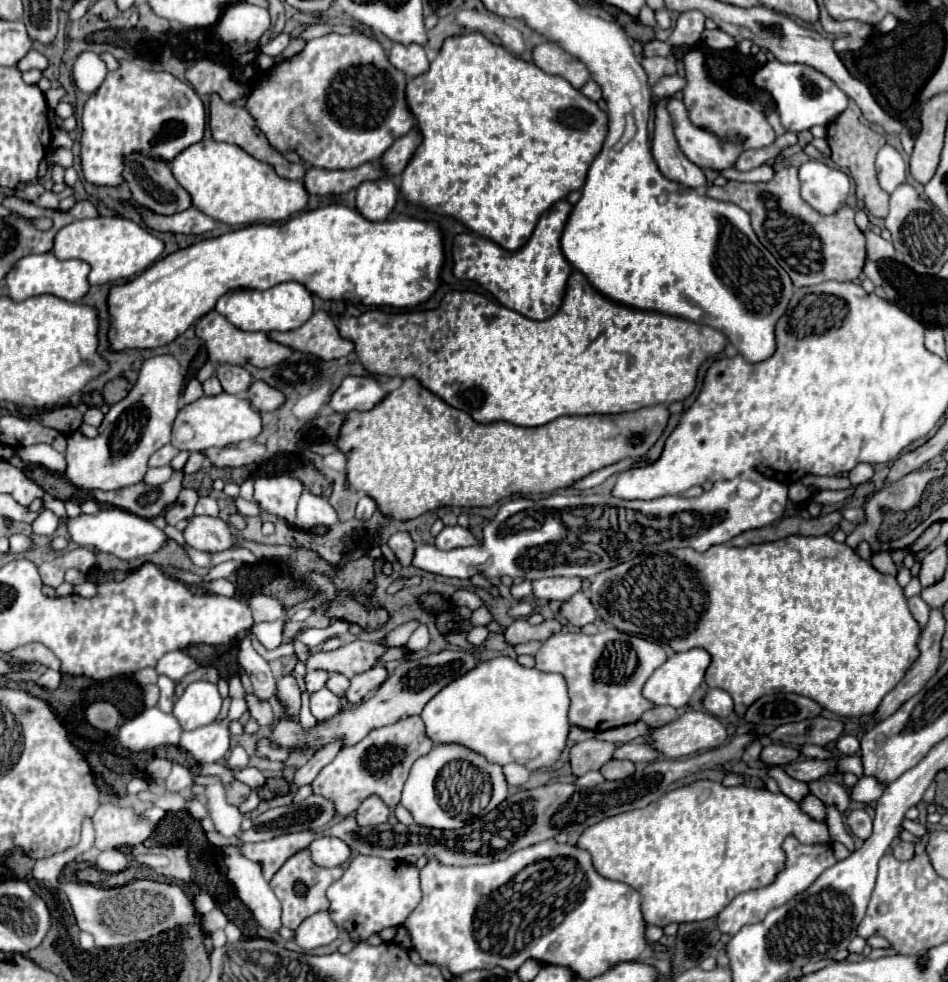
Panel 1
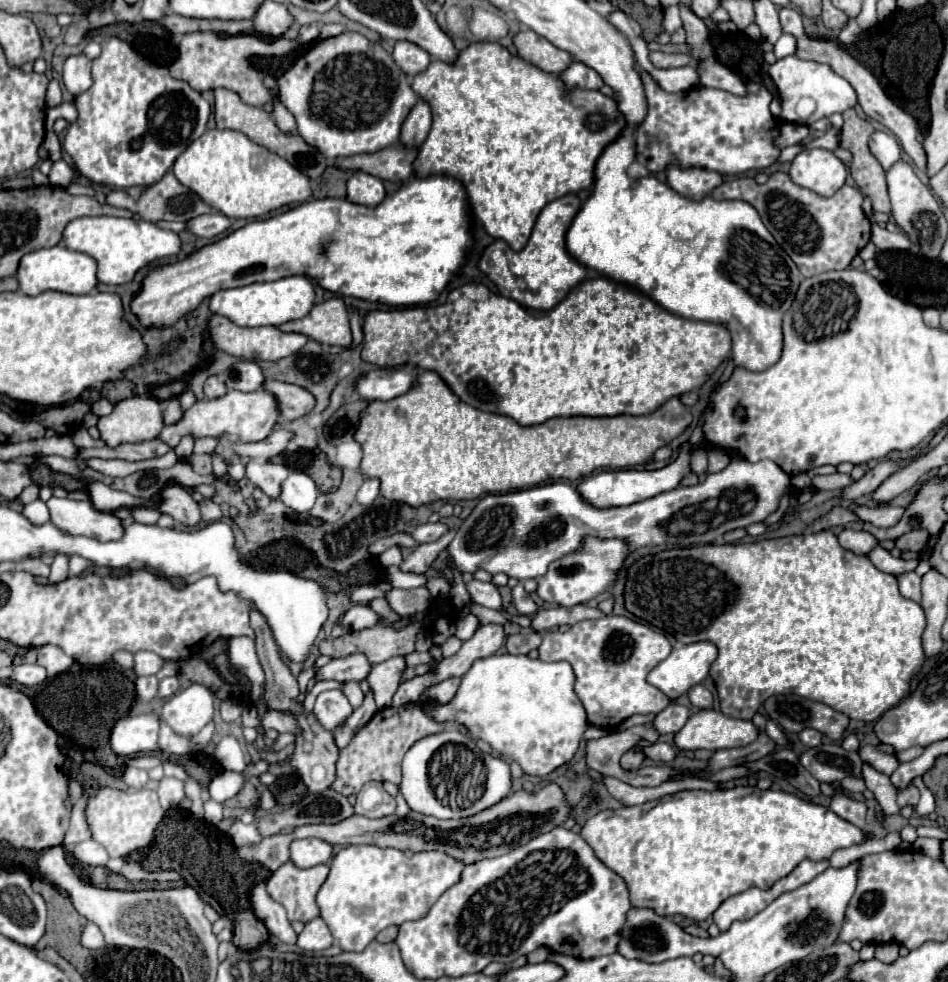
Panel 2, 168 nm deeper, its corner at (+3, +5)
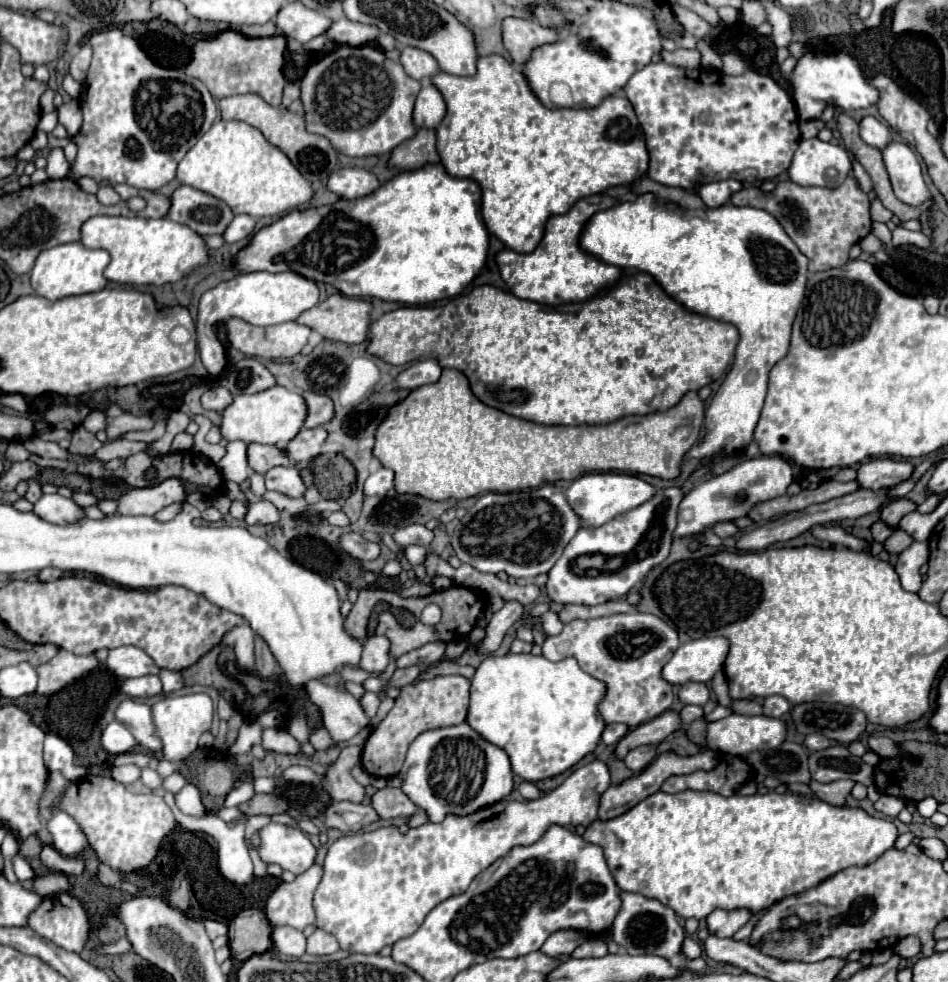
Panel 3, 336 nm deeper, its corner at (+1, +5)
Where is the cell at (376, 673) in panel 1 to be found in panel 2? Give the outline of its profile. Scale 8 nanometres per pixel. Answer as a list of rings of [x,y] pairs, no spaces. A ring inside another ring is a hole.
[[[395,656],[395,658],[389,658],[381,664],[371,666],[367,682],[373,690],[377,708],[389,708],[391,706],[391,698],[393,698],[399,682],[401,682],[403,670],[405,670],[403,656]]]

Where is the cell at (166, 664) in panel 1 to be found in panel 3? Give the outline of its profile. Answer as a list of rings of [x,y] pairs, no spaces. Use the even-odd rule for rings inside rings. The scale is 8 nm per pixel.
[[[119,646],[109,650],[105,666],[117,678],[159,674],[159,668],[155,668],[153,660],[141,648],[135,648],[135,646]]]

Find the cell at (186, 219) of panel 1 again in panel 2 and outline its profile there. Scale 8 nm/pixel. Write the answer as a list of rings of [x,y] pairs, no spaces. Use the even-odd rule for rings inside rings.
[[[209,212],[209,214],[201,214],[187,220],[187,230],[201,238],[213,238],[223,230],[227,230],[229,226],[231,226],[231,220],[221,212]]]

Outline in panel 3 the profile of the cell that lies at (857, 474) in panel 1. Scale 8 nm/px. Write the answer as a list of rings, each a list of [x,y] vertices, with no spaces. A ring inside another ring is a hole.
[[[875,458],[867,464],[861,464],[857,470],[857,482],[863,490],[879,490],[885,486],[895,486],[907,478],[911,478],[915,466],[907,460],[893,458]]]

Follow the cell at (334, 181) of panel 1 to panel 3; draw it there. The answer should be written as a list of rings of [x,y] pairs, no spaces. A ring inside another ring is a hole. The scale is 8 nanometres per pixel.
[[[419,128],[419,132],[405,140],[401,146],[397,146],[391,152],[391,166],[399,170],[411,170],[411,168],[421,168],[423,164],[437,164],[439,154],[435,148],[437,132],[429,128]]]

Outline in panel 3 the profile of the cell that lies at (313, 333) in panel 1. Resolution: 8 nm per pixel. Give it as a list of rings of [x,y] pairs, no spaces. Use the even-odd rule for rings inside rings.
[[[331,294],[323,302],[305,310],[297,322],[307,324],[317,330],[327,340],[337,340],[345,344],[361,344],[369,330],[369,310],[371,302],[349,298],[343,294]]]

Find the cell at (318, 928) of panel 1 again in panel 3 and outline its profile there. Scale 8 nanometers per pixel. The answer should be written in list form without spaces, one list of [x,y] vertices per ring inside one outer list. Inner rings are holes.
[[[315,930],[309,938],[307,938],[307,954],[313,956],[325,956],[325,954],[333,954],[339,950],[339,942],[335,940],[335,936],[331,936],[329,932],[323,930]]]

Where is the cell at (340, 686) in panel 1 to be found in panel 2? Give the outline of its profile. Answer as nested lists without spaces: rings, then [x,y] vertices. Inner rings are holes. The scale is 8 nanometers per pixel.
[[[345,682],[343,684],[343,694],[347,696],[347,700],[351,702],[351,706],[353,708],[359,708],[361,706],[361,702],[363,702],[363,692],[361,692],[361,688],[359,688],[359,682]]]

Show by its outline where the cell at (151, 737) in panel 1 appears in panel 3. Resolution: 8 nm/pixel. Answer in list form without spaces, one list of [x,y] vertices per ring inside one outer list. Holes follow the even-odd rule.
[[[111,722],[105,726],[101,734],[101,746],[107,750],[109,756],[117,756],[133,750],[137,746],[137,740],[119,722]]]

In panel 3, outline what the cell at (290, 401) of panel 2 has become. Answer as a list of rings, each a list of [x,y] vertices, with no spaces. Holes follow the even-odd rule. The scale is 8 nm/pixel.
[[[303,392],[303,398],[307,400],[307,408],[309,408],[305,428],[317,428],[317,426],[323,426],[333,420],[335,408],[333,408],[333,400],[329,396],[315,394],[315,392]]]

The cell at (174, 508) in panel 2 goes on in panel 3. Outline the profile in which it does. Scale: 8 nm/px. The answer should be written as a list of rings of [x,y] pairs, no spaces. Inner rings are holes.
[[[165,480],[163,484],[157,484],[153,488],[133,488],[119,496],[117,514],[153,516],[161,508],[183,500],[185,500],[183,484],[179,480]]]

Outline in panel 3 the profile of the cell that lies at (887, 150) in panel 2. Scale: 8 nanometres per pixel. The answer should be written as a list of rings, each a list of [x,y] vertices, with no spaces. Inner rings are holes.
[[[865,116],[861,122],[859,122],[859,132],[861,132],[861,138],[869,144],[869,146],[875,146],[875,148],[885,148],[889,142],[891,142],[891,130],[887,124],[879,122],[877,118],[873,116]]]

